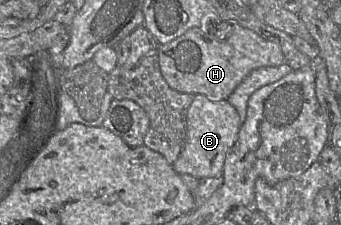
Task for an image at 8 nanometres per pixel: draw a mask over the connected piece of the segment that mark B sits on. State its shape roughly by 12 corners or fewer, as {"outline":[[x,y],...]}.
{"outline":[[194,96],[179,174],[221,177],[242,127],[228,100]]}

